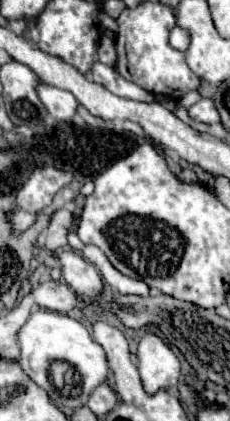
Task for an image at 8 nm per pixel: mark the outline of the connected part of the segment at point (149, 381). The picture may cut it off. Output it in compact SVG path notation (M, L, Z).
M147 332L137 350L139 374L147 394L155 394L157 390L167 390L177 386L181 366L173 350L153 332Z

